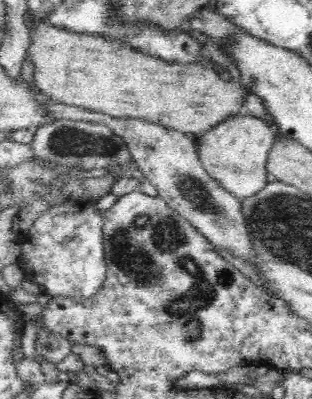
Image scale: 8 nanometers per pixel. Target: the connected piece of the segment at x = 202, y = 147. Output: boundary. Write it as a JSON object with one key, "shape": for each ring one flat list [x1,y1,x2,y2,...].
{"shape":[[250,114,235,115,225,122,199,137,198,158,207,173,223,189,245,201,255,197,268,184,267,161,278,133,274,126,269,126,265,120]]}

